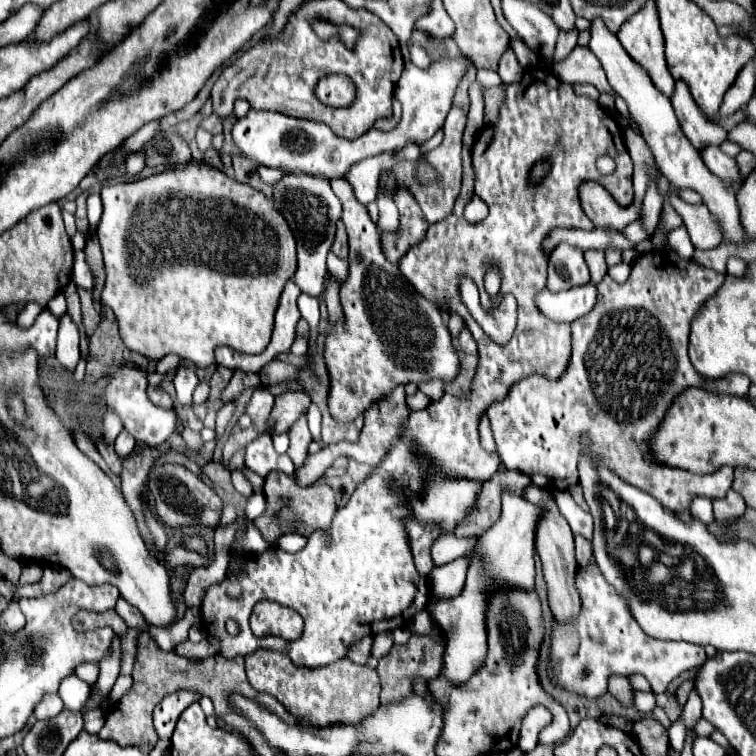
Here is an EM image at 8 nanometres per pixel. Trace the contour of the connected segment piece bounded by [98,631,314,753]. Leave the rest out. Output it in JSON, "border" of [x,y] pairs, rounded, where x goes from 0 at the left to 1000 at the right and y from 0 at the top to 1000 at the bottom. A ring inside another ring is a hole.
{"border":[[[196,835],[185,837],[180,856],[183,856],[183,861],[180,861],[180,874],[177,874],[177,885],[175,885],[177,903],[175,903],[172,914],[140,946],[140,956],[130,970],[132,978],[148,978],[156,985],[180,985],[185,993],[198,996],[209,980],[209,972],[201,959],[201,940],[204,940],[206,930],[212,930],[217,925],[217,919],[230,917],[235,911],[254,911],[267,919],[275,919],[283,930],[288,948],[299,951],[307,962],[315,959],[315,943],[312,943],[312,938],[307,938],[307,933],[302,933],[302,917],[317,917],[323,922],[336,922],[357,943],[365,943],[365,948],[370,948],[376,956],[392,959],[397,964],[402,964],[402,962],[415,964],[415,959],[410,954],[392,948],[381,938],[376,938],[376,933],[370,933],[370,927],[365,927],[365,922],[360,922],[354,917],[336,914],[331,909],[331,901],[325,898],[325,888],[323,888],[323,869],[310,869],[307,874],[299,874],[294,869],[272,869],[272,872],[235,869],[230,861],[225,861],[225,864],[214,861]]]}

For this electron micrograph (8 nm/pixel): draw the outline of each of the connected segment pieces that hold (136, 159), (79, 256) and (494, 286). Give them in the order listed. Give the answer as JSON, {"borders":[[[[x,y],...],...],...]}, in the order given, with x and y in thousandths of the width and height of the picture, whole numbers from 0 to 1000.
{"borders":[[[[177,202],[167,210],[167,229],[169,231],[183,231],[190,224],[190,208],[185,202]]],[[[103,332],[103,335],[98,337],[95,372],[98,372],[103,380],[111,380],[111,382],[122,382],[122,377],[124,377],[124,364],[122,364],[122,358],[116,356],[108,332]]],[[[648,356],[648,358],[643,361],[643,366],[640,366],[640,380],[643,380],[646,390],[653,396],[653,393],[659,390],[659,385],[661,385],[661,364]]]]}

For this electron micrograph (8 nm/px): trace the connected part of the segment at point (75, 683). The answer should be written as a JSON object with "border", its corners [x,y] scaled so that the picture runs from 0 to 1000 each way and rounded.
{"border":[[[90,893],[79,903],[77,917],[85,927],[85,938],[106,940],[111,935],[111,930],[116,927],[116,922],[119,922],[119,906],[114,901],[108,901],[106,896],[101,896],[101,893]]]}

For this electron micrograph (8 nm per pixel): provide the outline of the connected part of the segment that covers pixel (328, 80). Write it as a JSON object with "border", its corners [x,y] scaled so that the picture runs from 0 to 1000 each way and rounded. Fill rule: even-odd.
{"border":[[[434,99],[418,112],[418,128],[439,142],[460,142],[471,128],[471,112],[460,102]]]}

